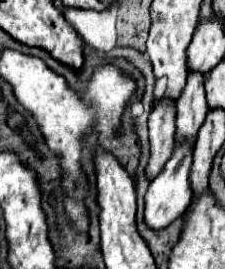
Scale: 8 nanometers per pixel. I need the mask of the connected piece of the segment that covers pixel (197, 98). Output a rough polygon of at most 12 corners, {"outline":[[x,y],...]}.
{"outline":[[202,73],[178,97],[176,141],[196,139],[208,113]]}

